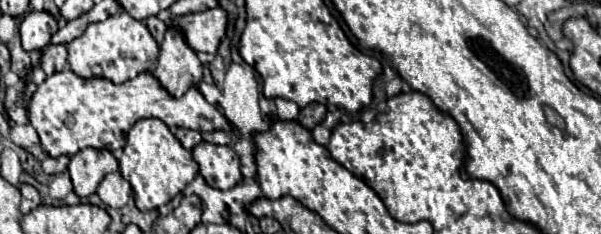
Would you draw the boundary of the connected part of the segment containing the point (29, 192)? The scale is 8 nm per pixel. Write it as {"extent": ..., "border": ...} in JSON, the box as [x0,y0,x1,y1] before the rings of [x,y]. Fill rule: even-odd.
{"extent":[19,184,41,214],"border":[[[21,184],[19,190],[23,194],[23,200],[21,200],[21,212],[23,214],[31,212],[33,208],[37,208],[41,204],[41,196],[39,196],[39,192],[31,184]]]}

